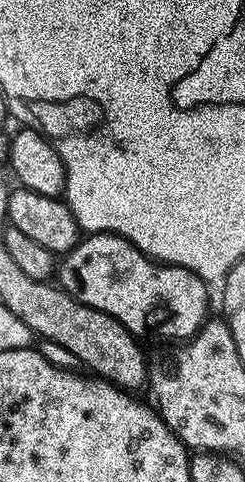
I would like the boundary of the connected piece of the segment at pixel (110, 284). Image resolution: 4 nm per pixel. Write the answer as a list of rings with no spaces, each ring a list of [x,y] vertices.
[[[92,233],[83,236],[78,244],[61,258],[60,264],[56,269],[56,281],[61,288],[65,289],[67,293],[71,293],[73,297],[80,303],[84,303],[88,307],[96,307],[96,311],[104,311],[108,315],[112,315],[112,319],[116,319],[122,324],[132,336],[139,339],[145,337],[159,337],[162,341],[170,341],[169,343],[185,343],[206,324],[208,314],[206,308],[210,305],[210,293],[208,290],[207,282],[202,278],[195,275],[192,271],[188,271],[179,265],[164,265],[159,262],[153,261],[151,257],[145,257],[140,250],[138,250],[128,239],[124,239],[115,233]]]

